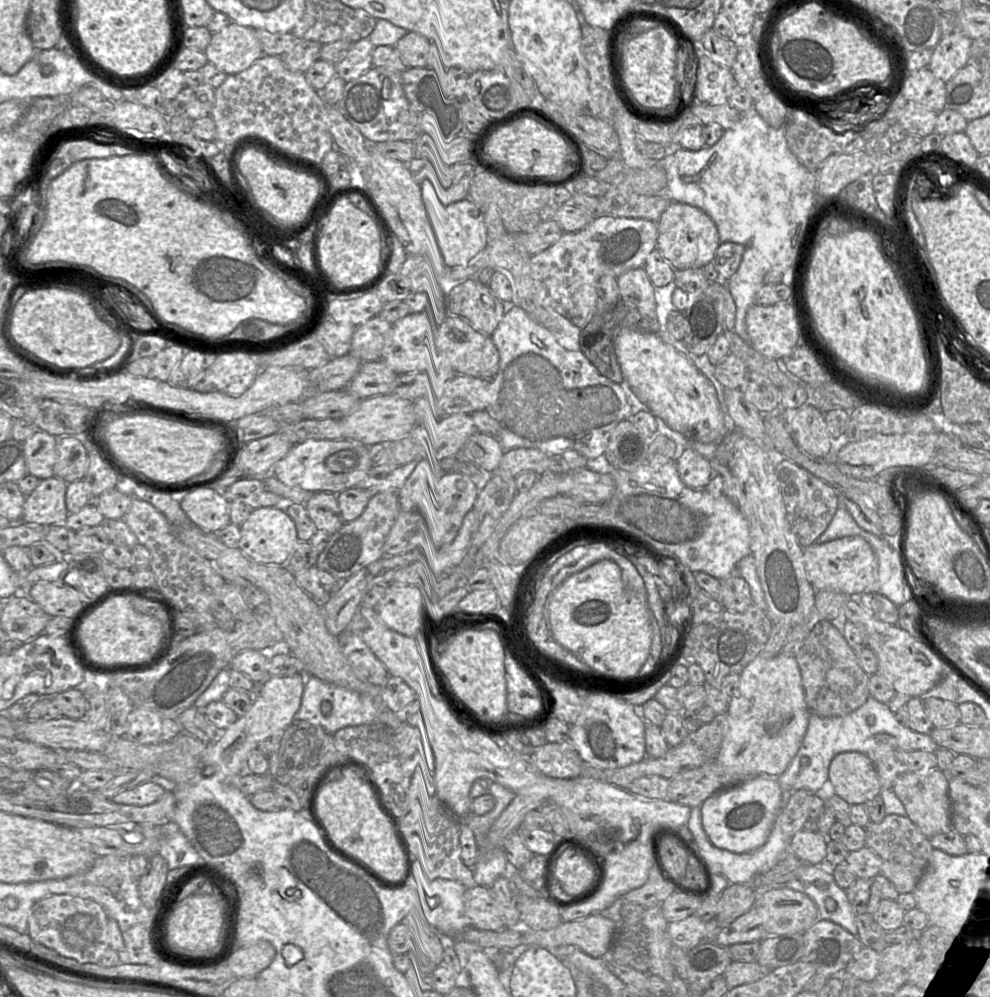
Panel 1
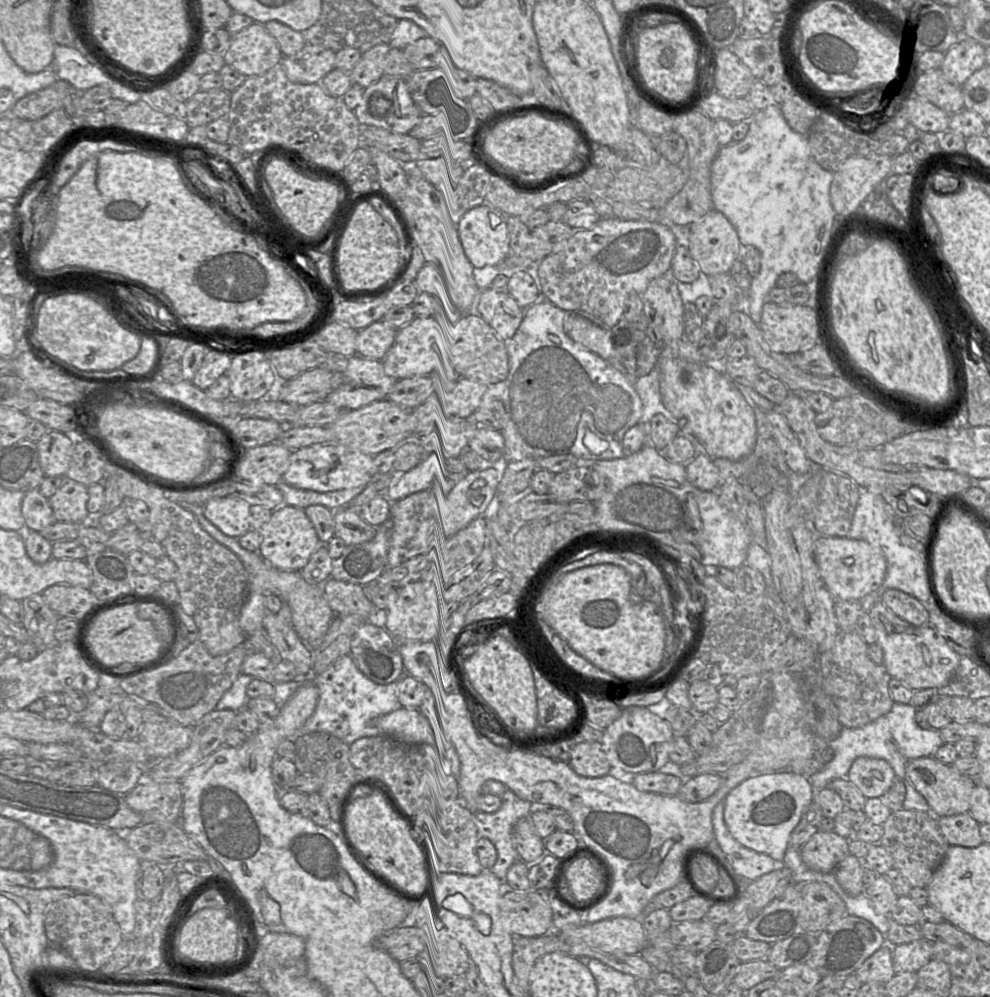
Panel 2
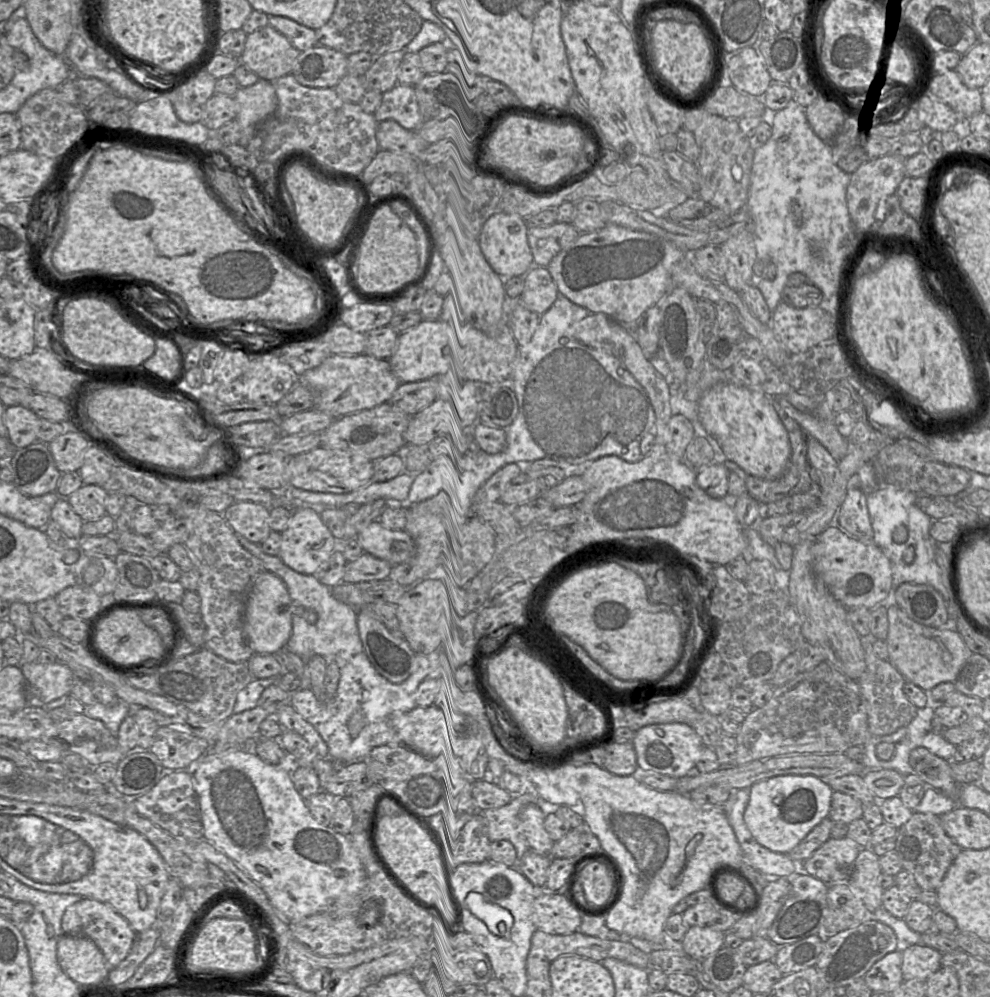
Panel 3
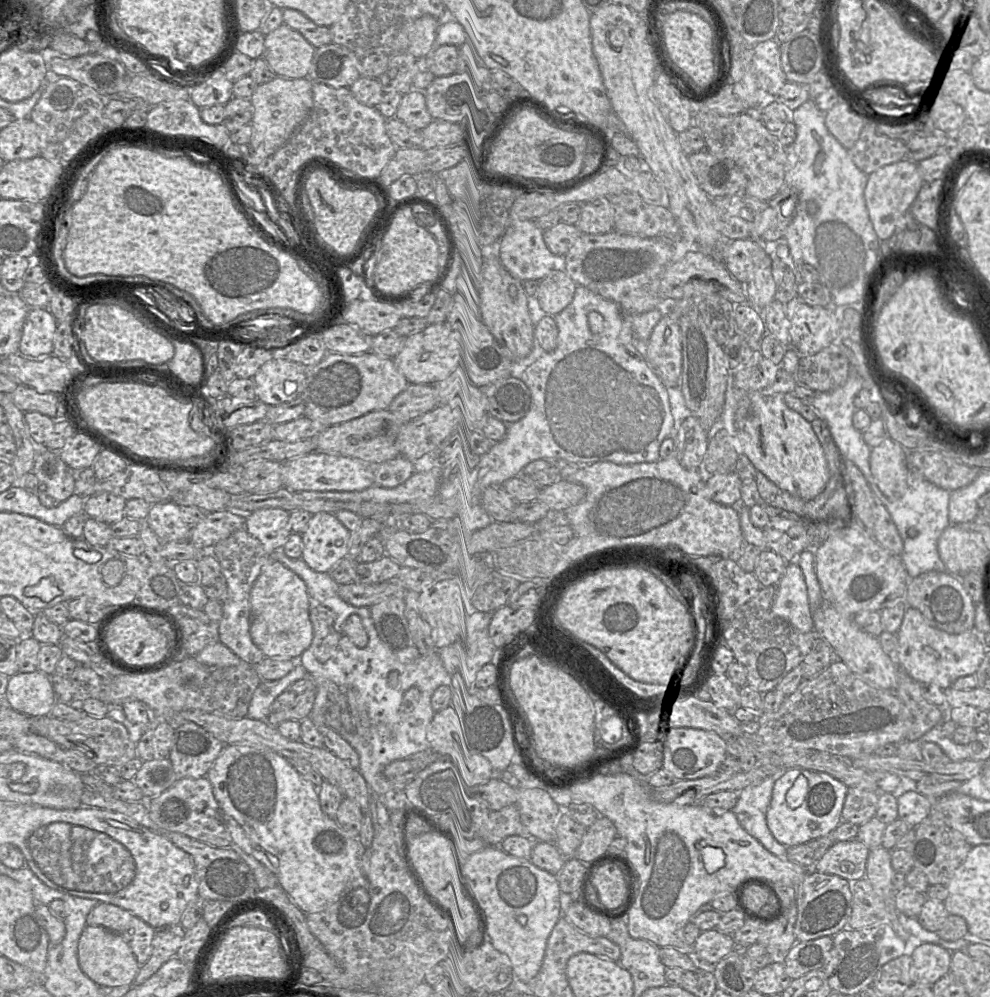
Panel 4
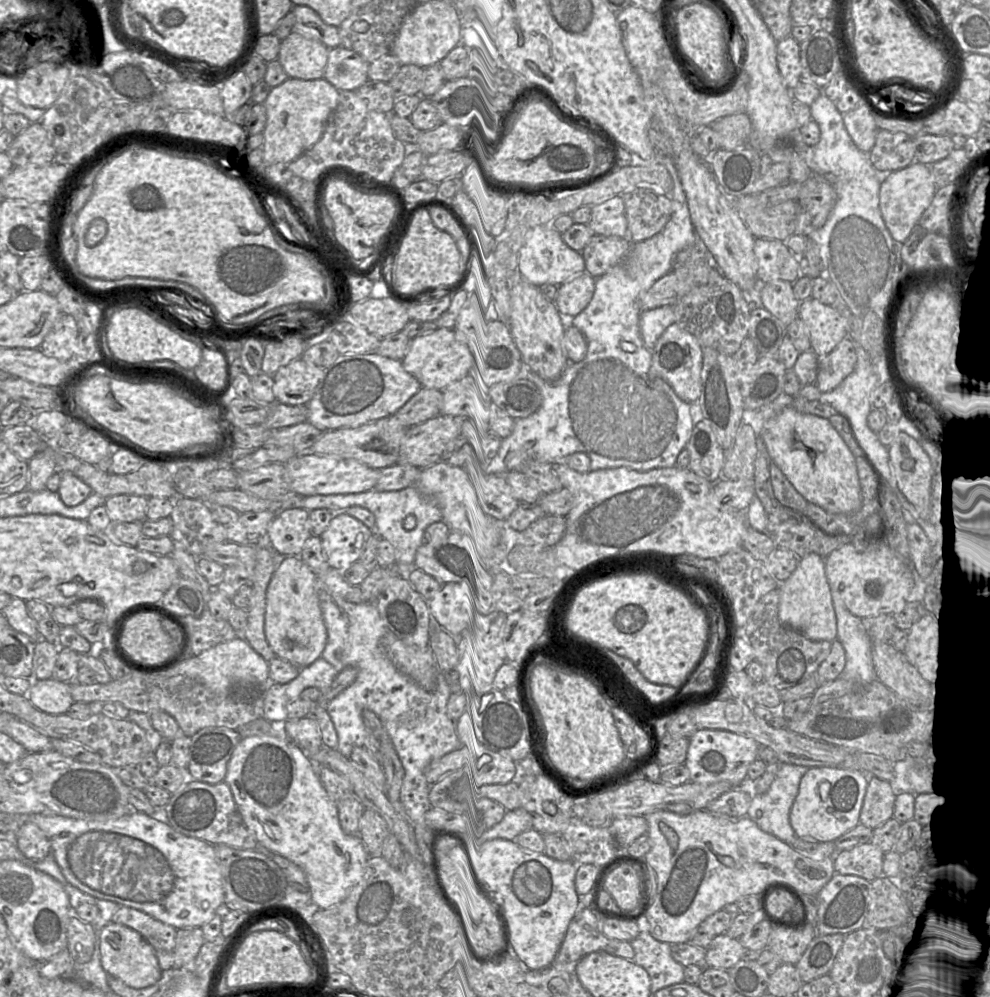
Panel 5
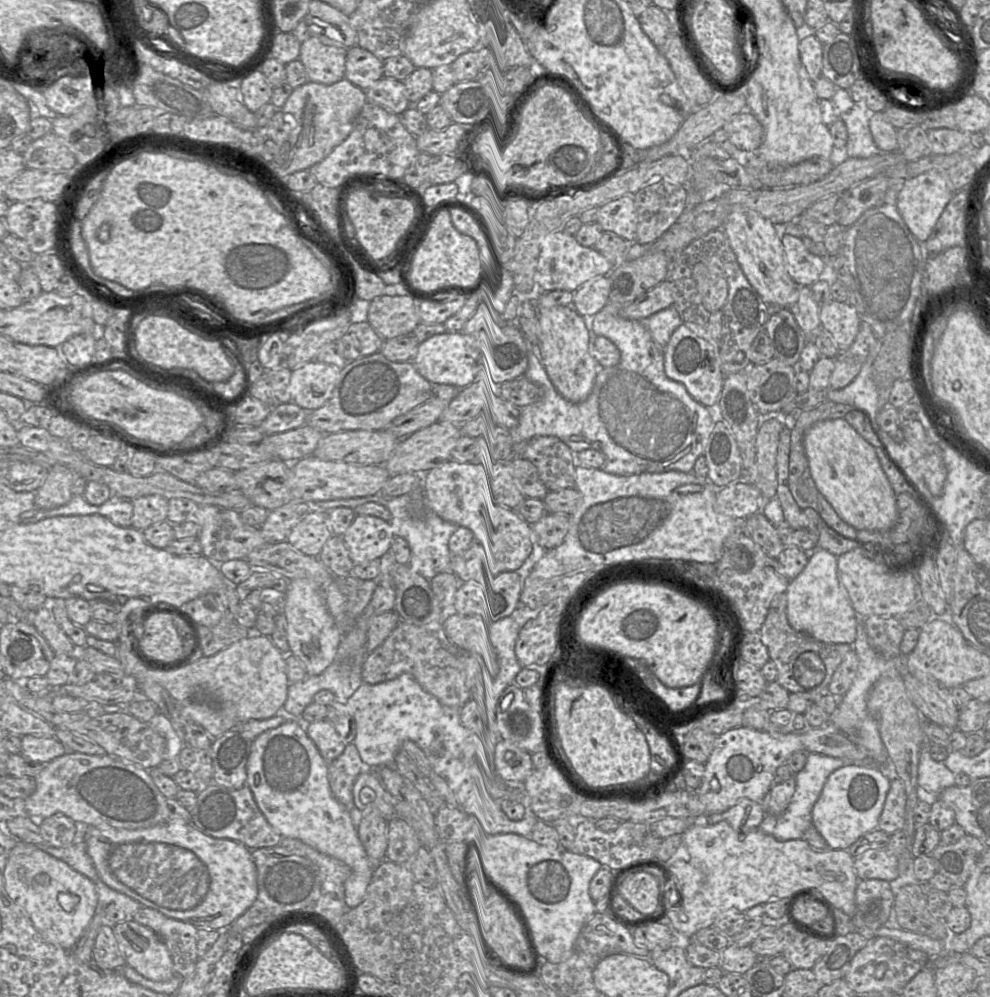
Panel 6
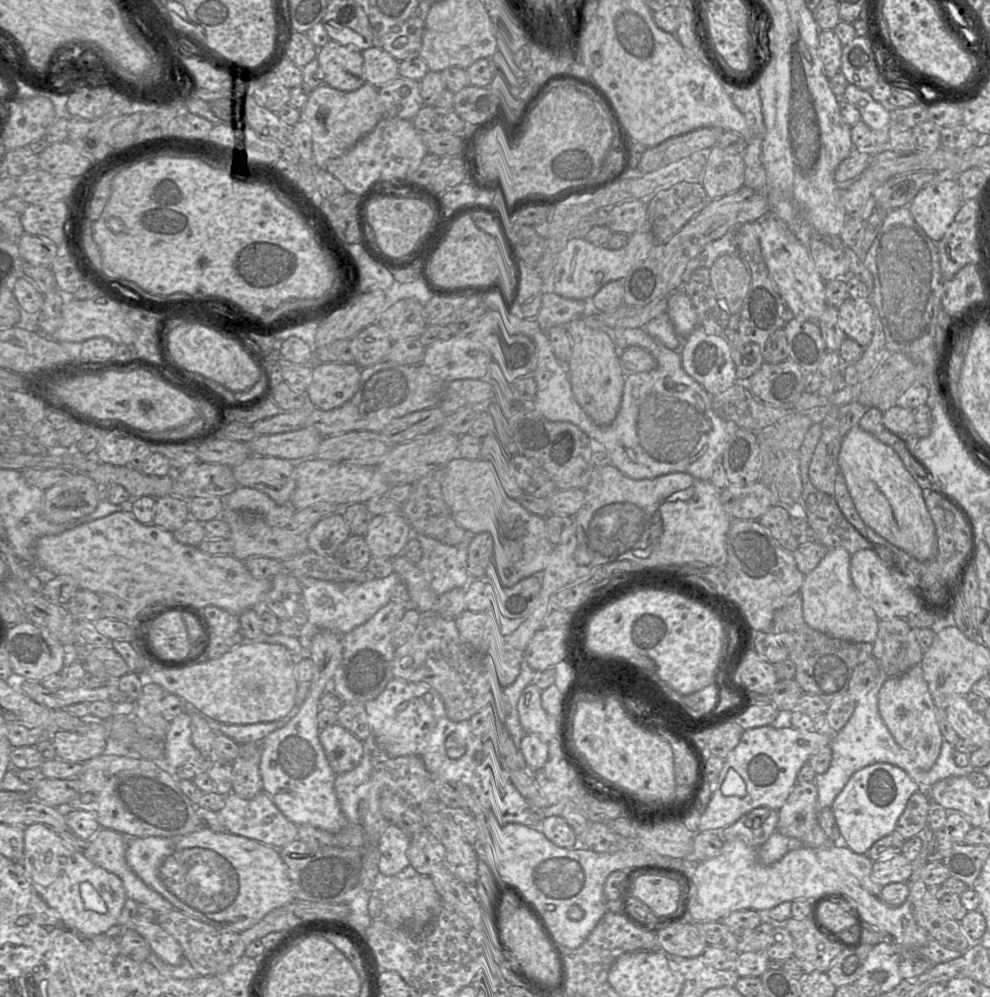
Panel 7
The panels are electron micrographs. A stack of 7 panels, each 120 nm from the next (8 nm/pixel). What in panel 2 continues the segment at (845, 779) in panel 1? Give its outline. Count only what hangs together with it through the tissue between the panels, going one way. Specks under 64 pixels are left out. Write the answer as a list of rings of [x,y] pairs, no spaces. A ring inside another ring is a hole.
[[[859,757],[853,761],[847,777],[868,798],[884,795],[898,779],[888,762],[882,759]]]

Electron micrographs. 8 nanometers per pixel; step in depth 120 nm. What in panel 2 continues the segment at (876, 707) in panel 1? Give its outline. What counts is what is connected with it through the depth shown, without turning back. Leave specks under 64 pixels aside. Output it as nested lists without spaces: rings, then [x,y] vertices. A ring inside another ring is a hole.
[[[895,703],[886,715],[858,728],[843,728],[837,737],[828,743],[833,752],[832,759],[824,767],[808,775],[814,791],[829,787],[829,784],[839,778],[846,778],[853,761],[859,757],[869,757],[885,760],[895,771],[898,779],[904,779],[908,762],[913,759],[934,756],[944,744],[939,731],[922,729],[915,720],[917,708],[910,704]]]

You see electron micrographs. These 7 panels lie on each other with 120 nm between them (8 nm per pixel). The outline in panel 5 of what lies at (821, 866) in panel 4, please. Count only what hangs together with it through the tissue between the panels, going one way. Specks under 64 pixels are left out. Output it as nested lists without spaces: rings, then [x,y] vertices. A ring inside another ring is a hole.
[[[872,843],[861,844],[844,850],[834,857],[836,873],[852,875],[872,881],[884,877],[884,852]]]

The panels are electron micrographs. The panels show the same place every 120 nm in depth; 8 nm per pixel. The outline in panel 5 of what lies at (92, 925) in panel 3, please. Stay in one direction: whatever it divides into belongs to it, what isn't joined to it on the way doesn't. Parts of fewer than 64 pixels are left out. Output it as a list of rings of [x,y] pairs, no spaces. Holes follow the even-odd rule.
[[[120,907],[112,923],[125,925],[138,932],[154,949],[163,975],[172,973],[177,929],[134,908]]]

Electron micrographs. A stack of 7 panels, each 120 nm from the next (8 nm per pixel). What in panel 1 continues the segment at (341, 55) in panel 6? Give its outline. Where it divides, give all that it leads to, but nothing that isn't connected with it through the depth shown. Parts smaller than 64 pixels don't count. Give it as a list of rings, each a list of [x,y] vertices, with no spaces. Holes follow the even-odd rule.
[[[235,22],[212,33],[204,53],[209,63],[226,74],[247,69],[263,55],[256,29]]]

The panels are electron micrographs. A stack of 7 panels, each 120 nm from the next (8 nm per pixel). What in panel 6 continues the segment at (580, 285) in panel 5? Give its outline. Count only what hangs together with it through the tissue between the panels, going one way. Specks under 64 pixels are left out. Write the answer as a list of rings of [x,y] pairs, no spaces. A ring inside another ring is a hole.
[[[608,276],[594,277],[573,292],[572,307],[581,316],[593,316],[607,304],[610,289]]]

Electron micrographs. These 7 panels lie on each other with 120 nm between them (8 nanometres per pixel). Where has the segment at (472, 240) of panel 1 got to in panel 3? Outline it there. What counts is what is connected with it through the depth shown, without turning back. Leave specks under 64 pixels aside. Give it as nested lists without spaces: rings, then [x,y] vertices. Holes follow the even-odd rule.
[[[497,212],[484,223],[481,229],[478,237],[481,251],[492,269],[504,279],[525,276],[535,266],[527,240],[528,228],[525,218],[515,214]]]

